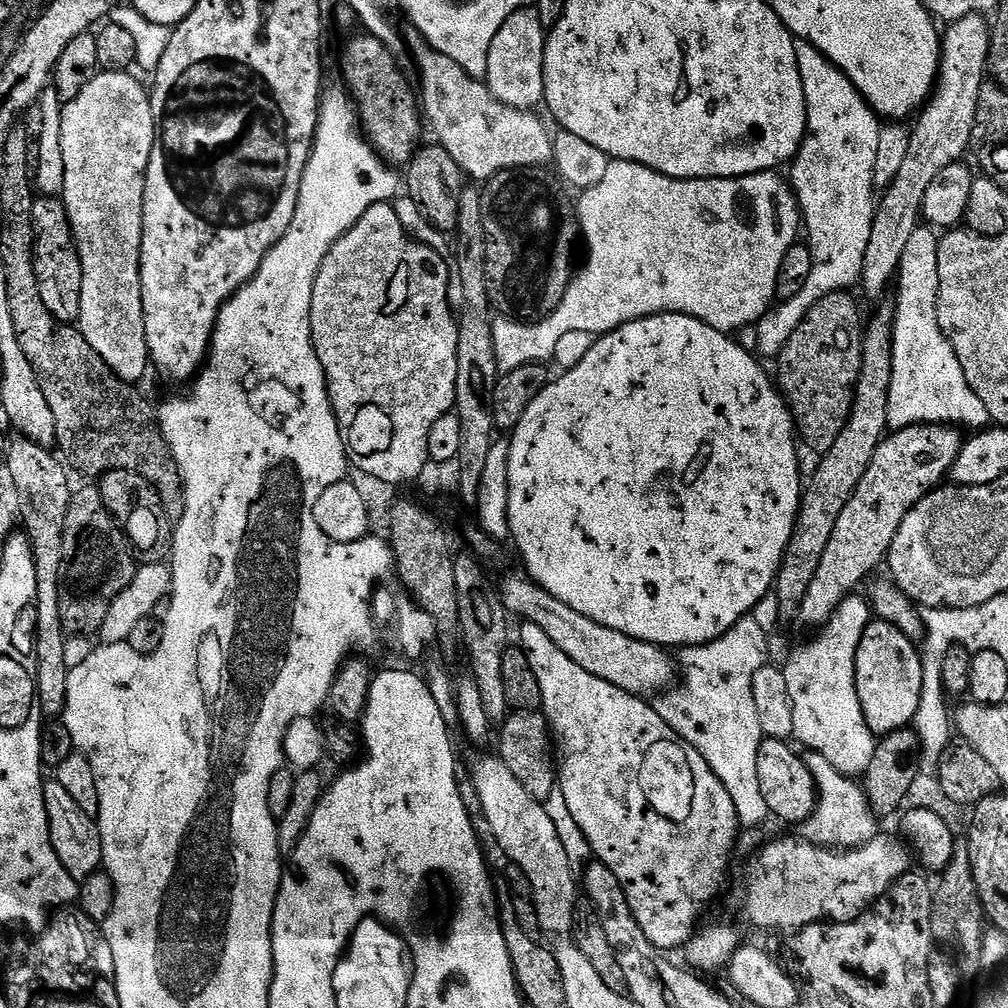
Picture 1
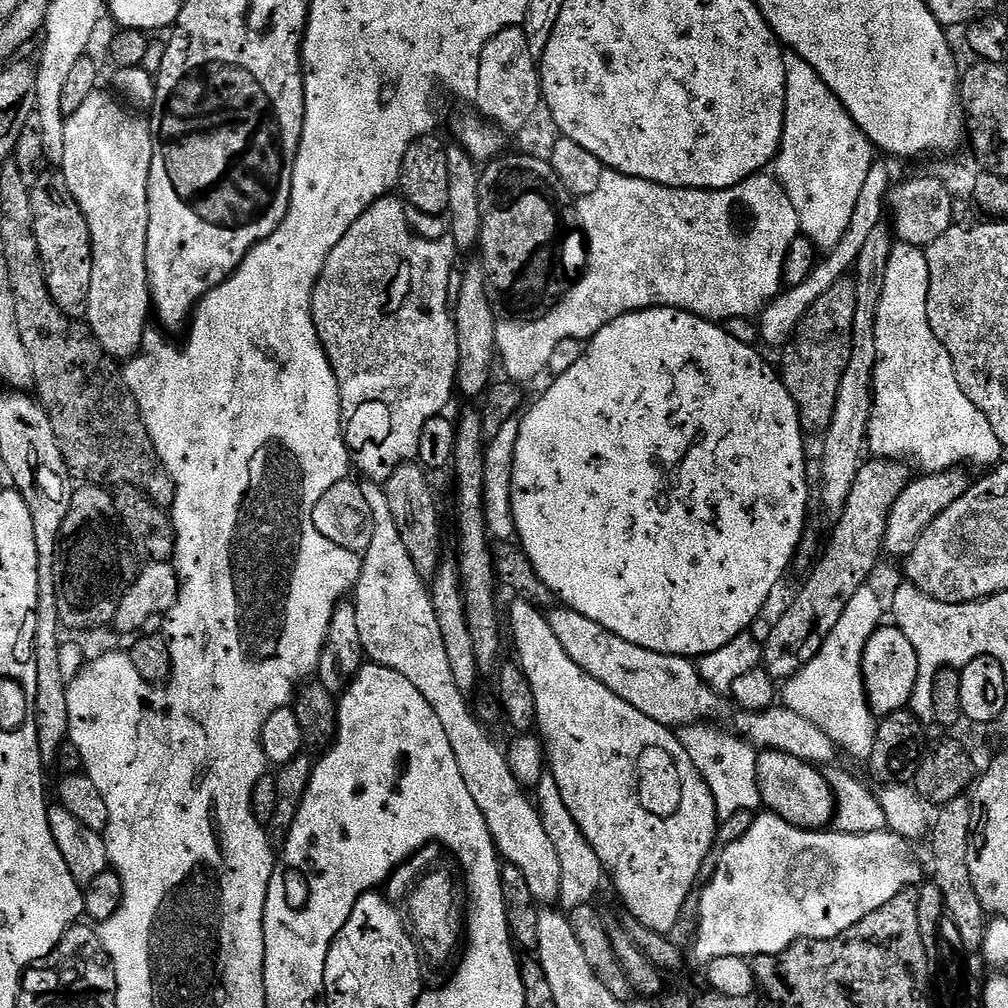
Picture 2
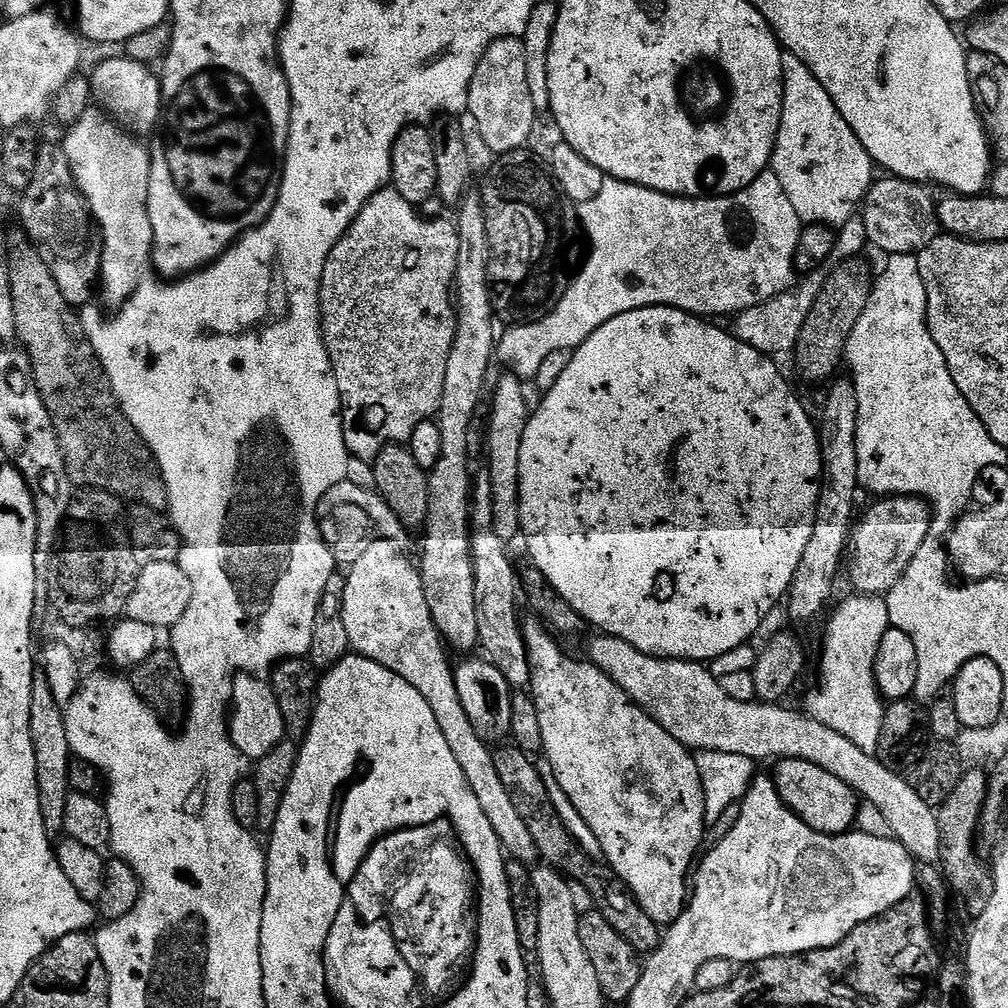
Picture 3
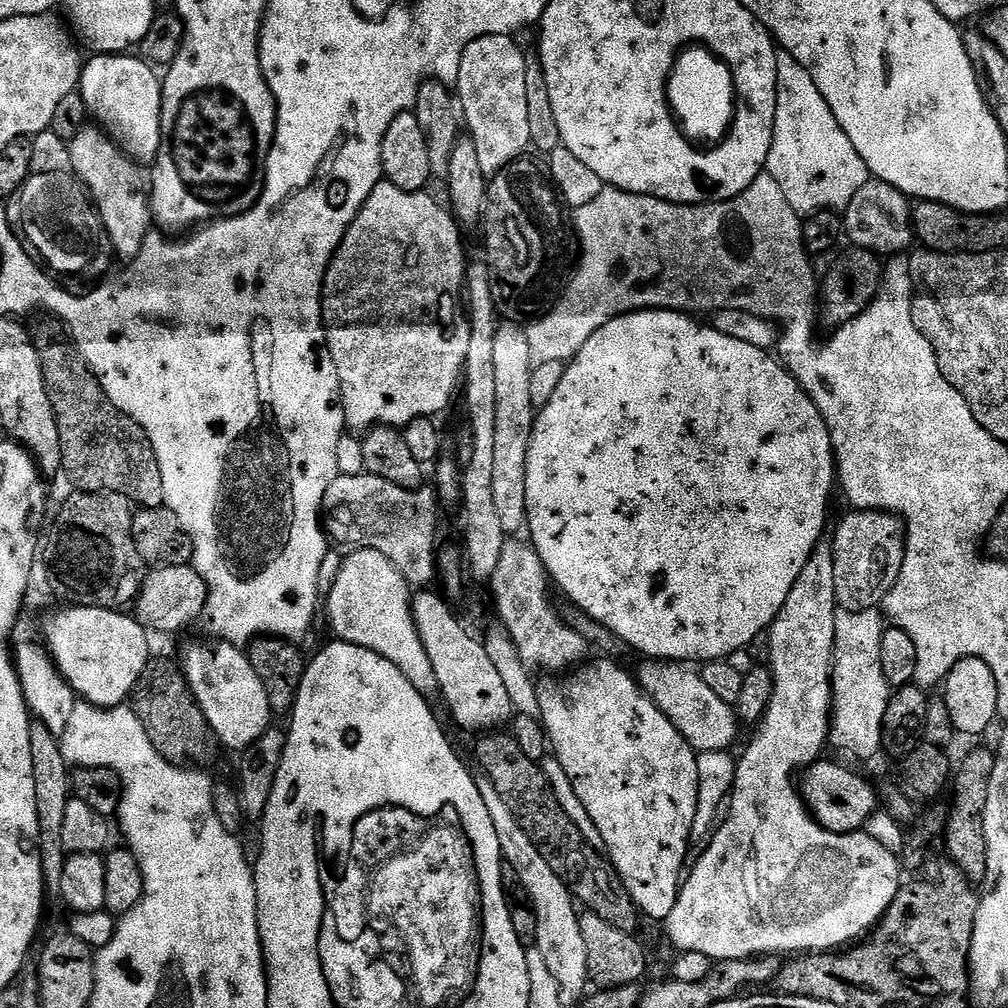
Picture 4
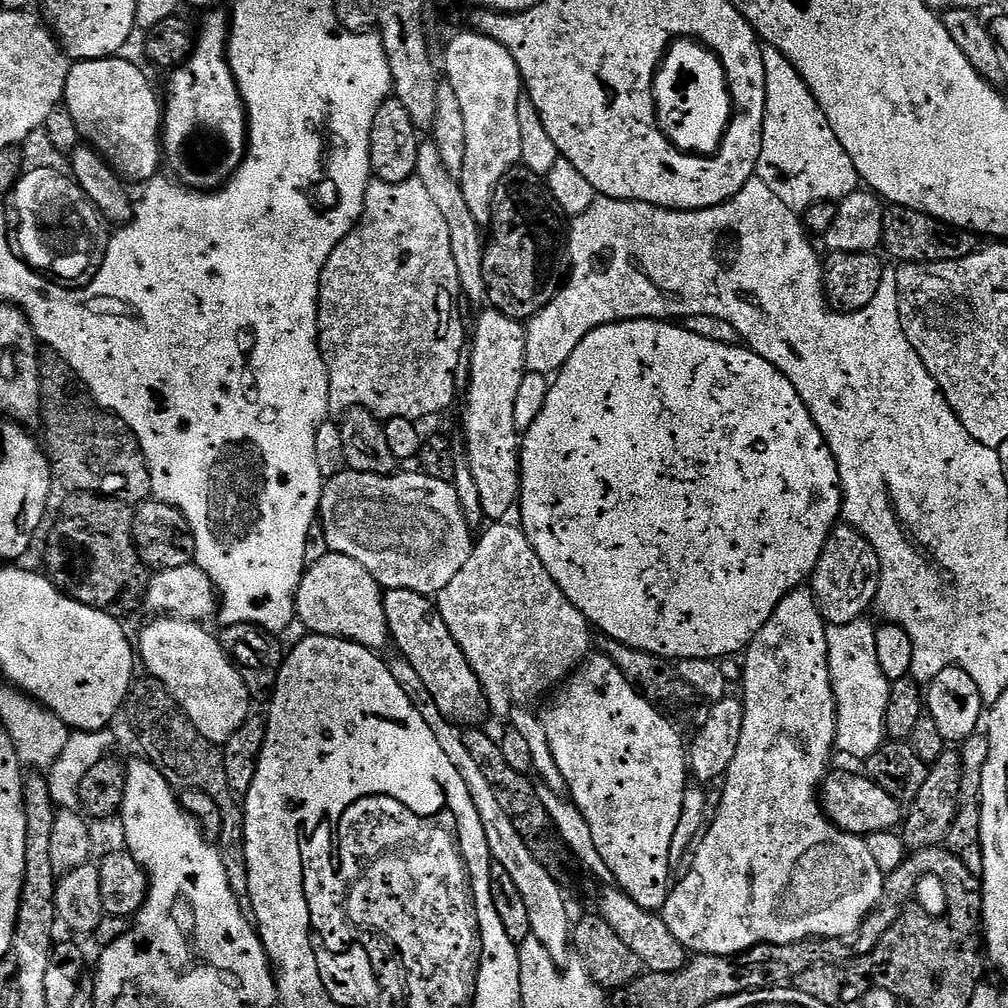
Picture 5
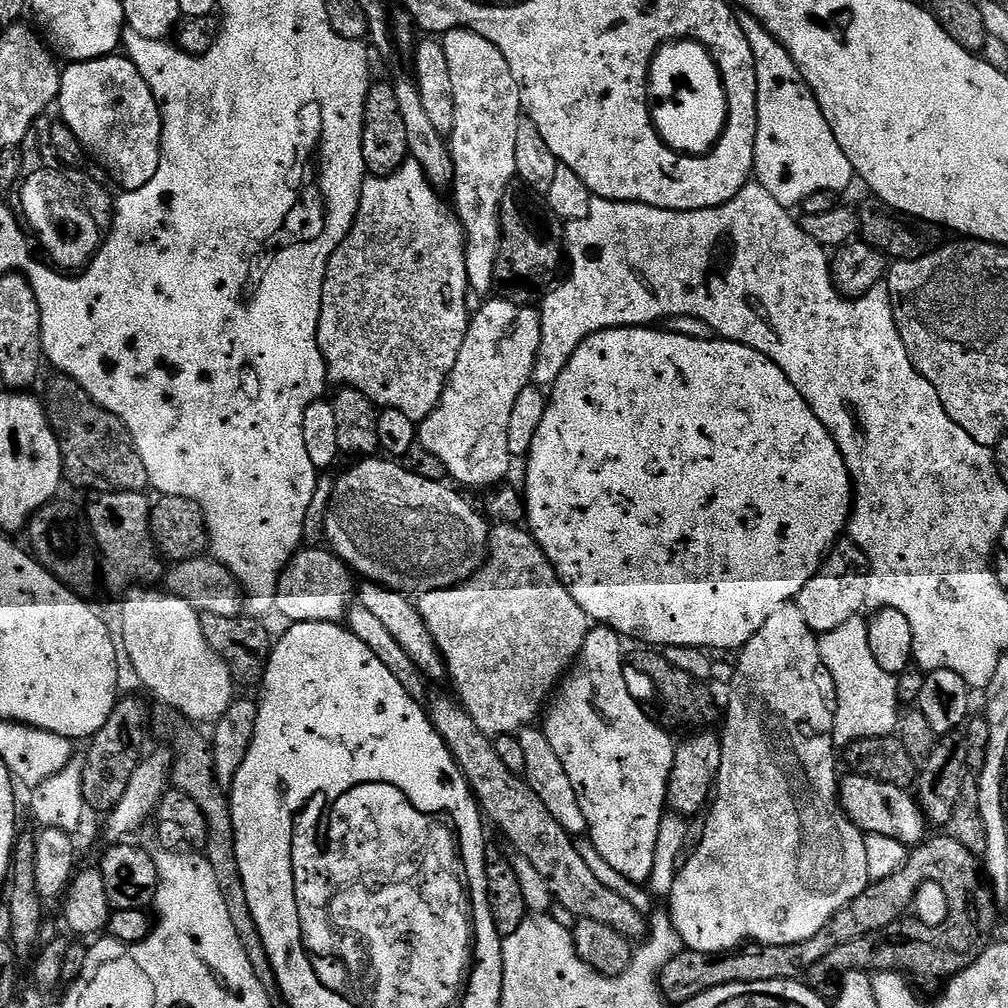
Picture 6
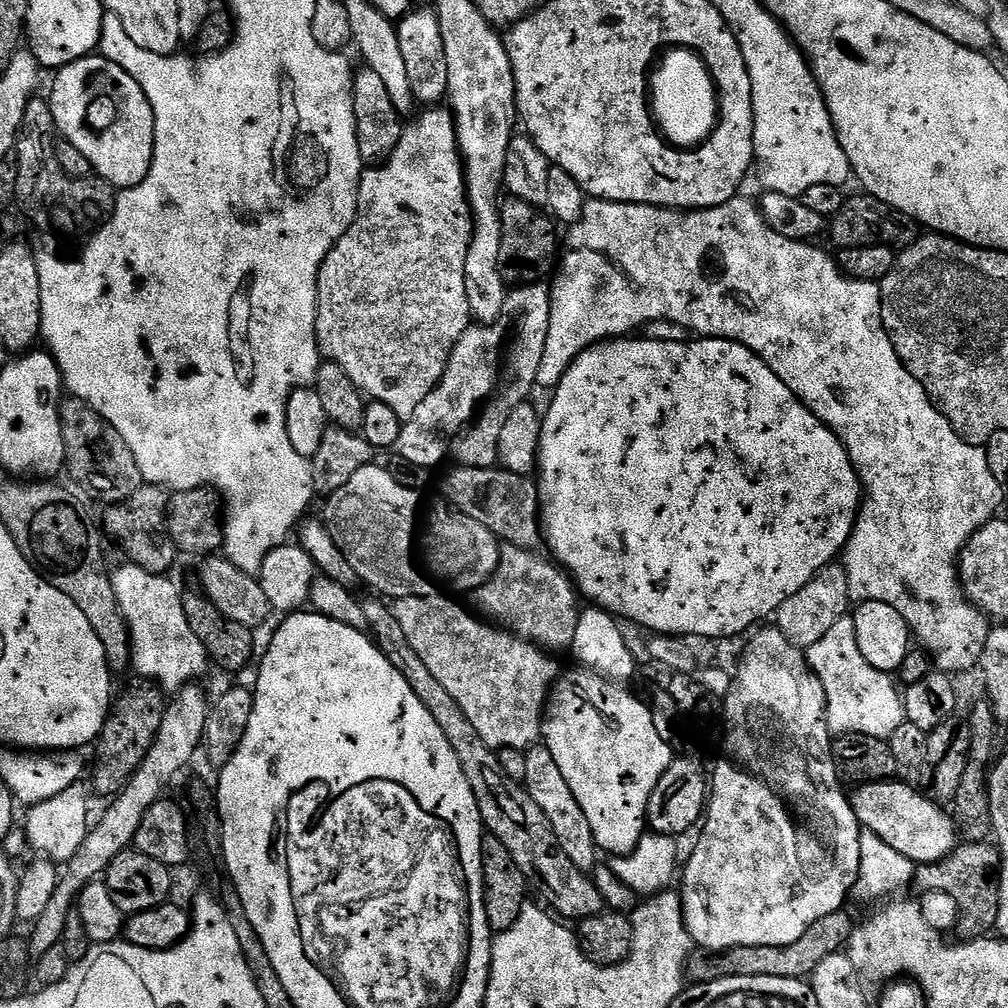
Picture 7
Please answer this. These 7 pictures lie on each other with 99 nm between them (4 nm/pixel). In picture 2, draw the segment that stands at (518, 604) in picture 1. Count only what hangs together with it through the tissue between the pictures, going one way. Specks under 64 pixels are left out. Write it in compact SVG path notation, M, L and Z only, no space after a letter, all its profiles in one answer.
M563 606L553 607L547 618L562 650L566 650L566 654L570 654L590 678L598 678L606 690L614 690L622 702L630 702L630 706L642 710L646 718L654 718L654 722L679 730L707 721L719 710L721 697L704 682L699 667L689 657L658 654L634 646L634 642L610 634L606 626L598 626L598 622L590 622L590 618L582 618L582 614Z

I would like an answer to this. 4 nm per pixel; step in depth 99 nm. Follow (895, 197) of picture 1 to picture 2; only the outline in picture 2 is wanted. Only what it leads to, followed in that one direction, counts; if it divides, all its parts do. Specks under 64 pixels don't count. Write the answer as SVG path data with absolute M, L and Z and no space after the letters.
M880 223L871 231L870 238L863 244L863 249L857 258L854 267L854 279L856 282L856 309L854 310L854 334L852 335L852 353L850 362L842 376L842 382L838 388L838 402L834 404L834 418L830 422L827 432L823 433L824 457L820 460L820 500L824 503L824 512L832 522L838 520L846 506L846 500L850 495L851 486L858 474L862 461L866 456L866 441L868 438L868 423L872 417L872 379L876 369L876 315L882 298L882 290L886 286L886 272L890 266L892 250L894 247L894 232L887 223Z

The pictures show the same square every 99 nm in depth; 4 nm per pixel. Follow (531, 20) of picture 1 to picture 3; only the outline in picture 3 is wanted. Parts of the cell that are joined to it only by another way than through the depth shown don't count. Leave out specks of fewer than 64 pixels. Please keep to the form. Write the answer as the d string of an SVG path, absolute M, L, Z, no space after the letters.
M505 38L495 40L476 64L474 76L468 87L468 112L476 119L476 128L484 144L496 154L512 154L515 148L523 149L530 138L531 127L538 117L534 98L530 98L530 85L526 83L526 50L523 39Z

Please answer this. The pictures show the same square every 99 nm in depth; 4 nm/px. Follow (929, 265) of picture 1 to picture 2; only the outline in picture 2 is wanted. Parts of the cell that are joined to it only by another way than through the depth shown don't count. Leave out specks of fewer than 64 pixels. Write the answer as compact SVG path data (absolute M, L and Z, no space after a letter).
M897 243L876 315L876 369L867 451L882 460L913 460L924 474L951 472L964 466L960 464L999 465L1005 445L986 422L986 414L958 386L954 362L928 321L929 290L930 266L925 249Z

